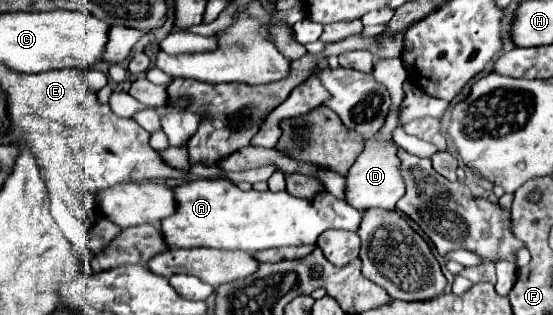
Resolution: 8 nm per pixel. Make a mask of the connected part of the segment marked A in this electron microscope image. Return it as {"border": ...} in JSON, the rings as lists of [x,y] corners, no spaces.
{"border":[[[195,179],[183,183],[175,189],[177,211],[175,215],[161,221],[161,231],[167,237],[171,247],[215,247],[215,249],[241,249],[247,253],[257,253],[271,247],[285,247],[285,245],[315,245],[317,237],[327,229],[347,229],[357,231],[361,213],[339,201],[335,197],[319,195],[319,199],[301,199],[293,197],[287,191],[241,191],[227,179]]]}

